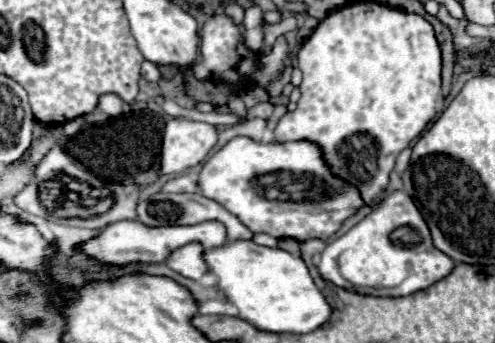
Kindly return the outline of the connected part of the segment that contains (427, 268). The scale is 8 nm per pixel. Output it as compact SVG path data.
M404 191L390 193L348 233L328 243L318 263L320 275L336 286L380 297L402 297L426 289L454 269L454 261L432 245L430 229Z

